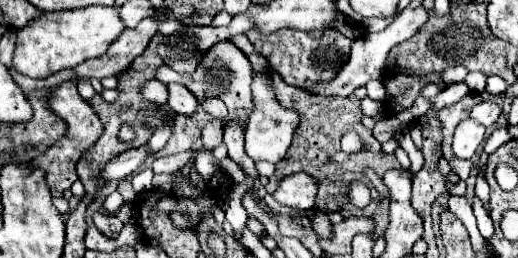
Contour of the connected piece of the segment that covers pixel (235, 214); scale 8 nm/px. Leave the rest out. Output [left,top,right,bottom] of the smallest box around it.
[225,175,253,234]

